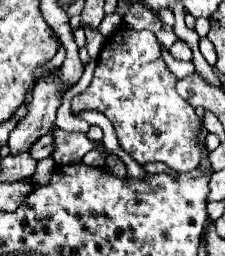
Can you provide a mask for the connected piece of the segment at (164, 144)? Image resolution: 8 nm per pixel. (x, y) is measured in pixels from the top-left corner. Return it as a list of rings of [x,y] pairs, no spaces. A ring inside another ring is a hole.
[[[128,24],[124,28],[118,28],[112,36],[106,38],[104,48],[98,56],[98,66],[94,70],[94,78],[90,86],[72,98],[72,112],[82,110],[98,110],[106,114],[106,118],[112,122],[118,142],[122,150],[126,150],[138,164],[148,162],[164,162],[176,172],[190,172],[200,162],[200,148],[196,142],[196,132],[200,126],[200,118],[196,116],[194,108],[182,100],[182,96],[176,94],[176,76],[168,70],[164,58],[162,58],[162,46],[156,40],[156,36],[148,30],[134,30]]]

